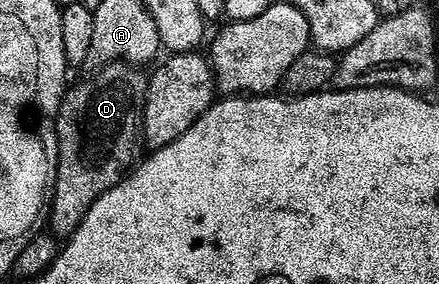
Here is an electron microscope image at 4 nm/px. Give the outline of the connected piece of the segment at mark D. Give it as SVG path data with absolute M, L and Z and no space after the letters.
M110 62L91 78L78 82L65 91L58 114L54 117L54 131L58 137L58 166L54 170L52 193L48 198L49 233L65 240L78 227L80 220L96 204L98 197L108 188L125 178L139 157L138 145L143 145L142 113L146 99L147 75L141 74L137 65L128 62Z

